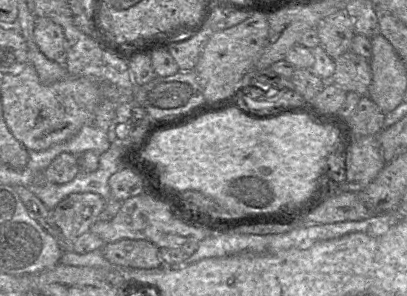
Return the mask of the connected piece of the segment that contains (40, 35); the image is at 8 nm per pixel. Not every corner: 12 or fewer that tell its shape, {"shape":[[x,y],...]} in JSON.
{"shape":[[46,17],[34,21],[34,42],[50,60],[66,59],[61,26]]}

